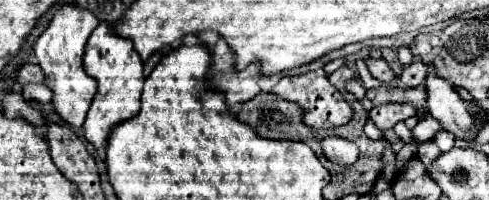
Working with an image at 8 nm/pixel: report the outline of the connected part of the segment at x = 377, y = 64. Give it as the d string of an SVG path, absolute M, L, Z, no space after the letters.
M367 57L365 61L367 61L367 67L369 67L369 71L371 71L371 75L375 79L379 79L383 83L393 83L397 79L385 59L371 59L371 57Z

